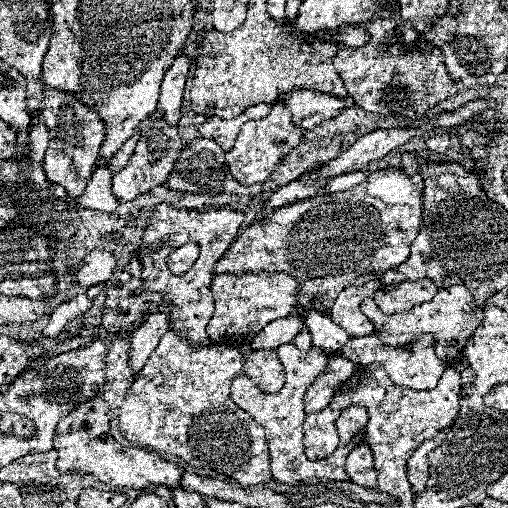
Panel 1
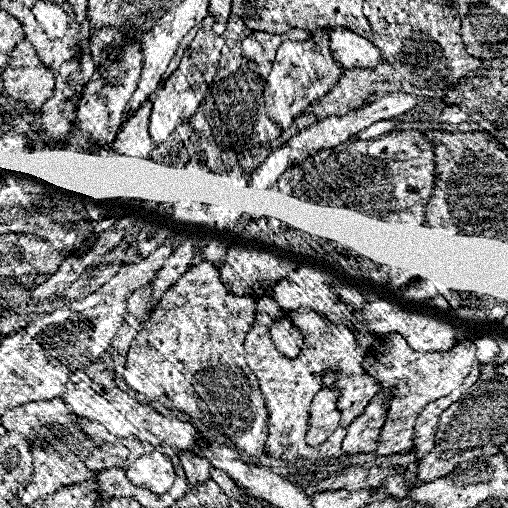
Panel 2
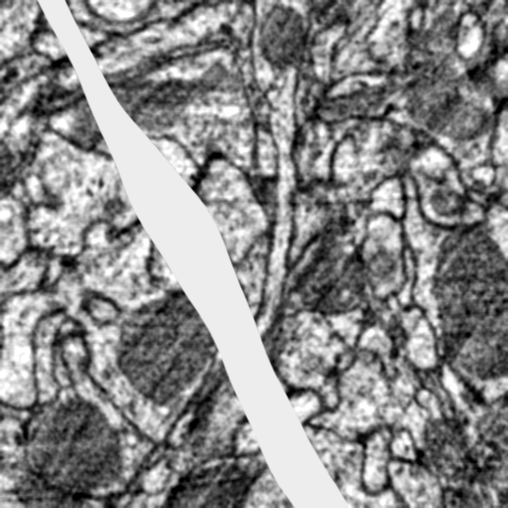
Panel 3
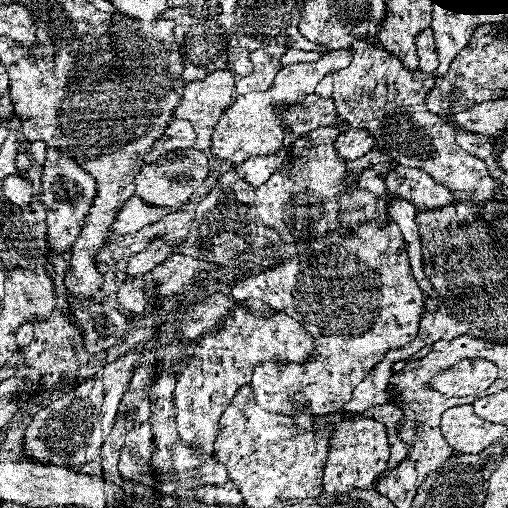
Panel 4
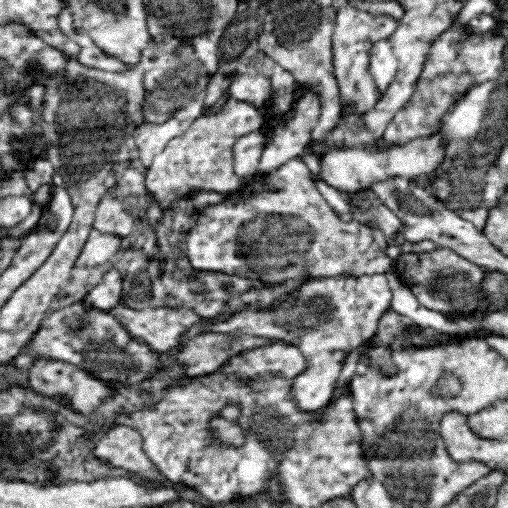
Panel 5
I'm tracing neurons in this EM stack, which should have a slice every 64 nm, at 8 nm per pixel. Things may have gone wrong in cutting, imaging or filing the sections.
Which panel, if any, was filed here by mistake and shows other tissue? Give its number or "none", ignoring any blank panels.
none

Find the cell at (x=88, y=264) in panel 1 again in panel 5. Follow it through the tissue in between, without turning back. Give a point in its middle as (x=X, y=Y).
(x=107, y=294)

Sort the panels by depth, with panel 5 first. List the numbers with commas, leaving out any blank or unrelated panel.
5, 4, 3, 2, 1

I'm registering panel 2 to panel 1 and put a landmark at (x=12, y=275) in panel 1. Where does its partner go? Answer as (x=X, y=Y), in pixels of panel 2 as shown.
(x=35, y=214)

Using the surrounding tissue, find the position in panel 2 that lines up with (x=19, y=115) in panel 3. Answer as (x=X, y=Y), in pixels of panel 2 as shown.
(x=269, y=478)

